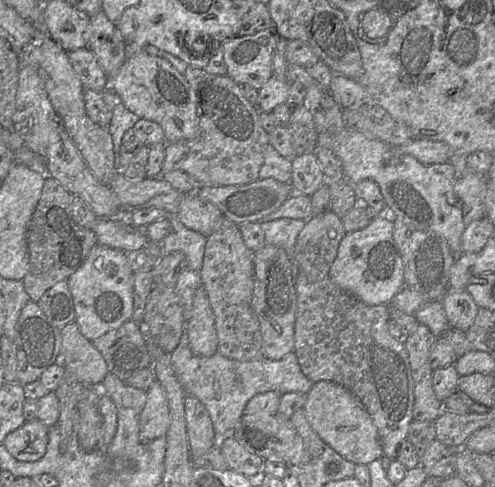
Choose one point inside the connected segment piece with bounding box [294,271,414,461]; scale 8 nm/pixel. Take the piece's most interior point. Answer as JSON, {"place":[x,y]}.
{"place":[337,337]}

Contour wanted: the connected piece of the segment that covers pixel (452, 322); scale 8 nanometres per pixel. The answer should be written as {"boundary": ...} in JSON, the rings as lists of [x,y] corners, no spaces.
{"boundary":[[[453,288],[447,289],[442,304],[449,326],[461,331],[467,331],[472,326],[479,310],[468,292]]]}

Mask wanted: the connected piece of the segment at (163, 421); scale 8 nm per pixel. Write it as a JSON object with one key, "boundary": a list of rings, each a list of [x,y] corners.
{"boundary":[[[156,379],[147,392],[147,401],[139,420],[139,440],[149,443],[166,437],[171,419],[167,397],[160,382]]]}

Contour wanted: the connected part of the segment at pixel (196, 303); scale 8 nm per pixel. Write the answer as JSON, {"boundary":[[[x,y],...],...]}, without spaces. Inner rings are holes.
{"boundary":[[[202,285],[193,296],[192,315],[187,325],[187,334],[189,347],[194,355],[210,357],[217,352],[214,315]]]}

